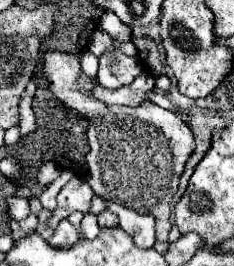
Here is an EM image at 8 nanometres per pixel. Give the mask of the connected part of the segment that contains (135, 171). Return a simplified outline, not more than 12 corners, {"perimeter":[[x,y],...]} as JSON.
{"perimeter":[[47,52],[49,90],[89,120],[87,184],[153,216],[167,242],[193,132],[151,100],[107,106],[80,52]]}

